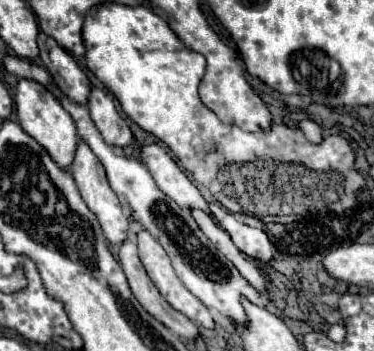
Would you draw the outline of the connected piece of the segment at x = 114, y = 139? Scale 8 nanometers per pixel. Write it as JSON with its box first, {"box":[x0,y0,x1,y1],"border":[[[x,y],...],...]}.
{"box":[87,87,133,147],"border":[[[97,87],[91,89],[91,97],[87,103],[93,123],[97,125],[101,137],[111,147],[127,147],[133,141],[133,133],[123,117],[117,113],[115,103]]]}

